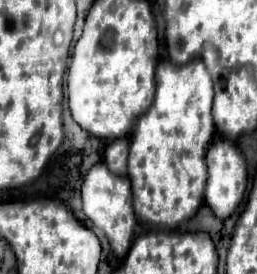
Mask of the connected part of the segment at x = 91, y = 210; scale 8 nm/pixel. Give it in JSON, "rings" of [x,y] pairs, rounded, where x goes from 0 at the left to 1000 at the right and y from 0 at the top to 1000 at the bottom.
{"rings":[[[381,591],[381,599],[366,599],[366,613],[342,620],[342,635],[327,650],[315,719],[319,766],[342,788],[342,803],[412,854],[444,927],[482,942],[506,905],[506,883],[521,861],[521,825],[529,825],[529,781],[514,759],[514,693],[506,693],[498,642],[444,642],[444,628],[428,628],[405,591]]]}

